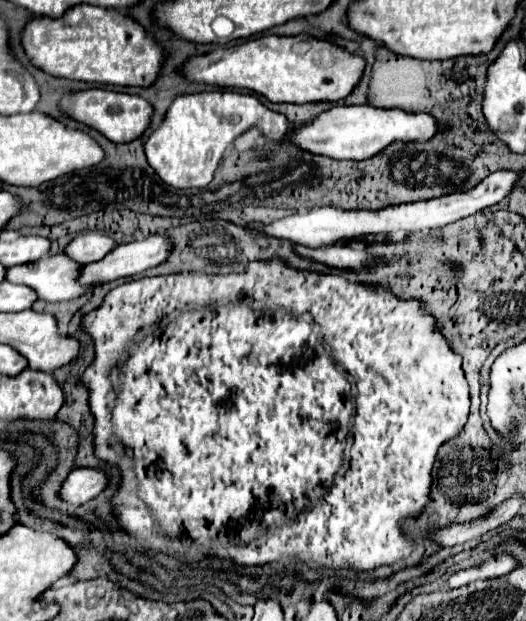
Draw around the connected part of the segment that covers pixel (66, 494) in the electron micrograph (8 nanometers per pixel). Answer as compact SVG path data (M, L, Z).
M75 468L69 472L69 476L63 480L59 488L59 498L67 504L81 506L95 498L107 484L107 478L91 468Z

